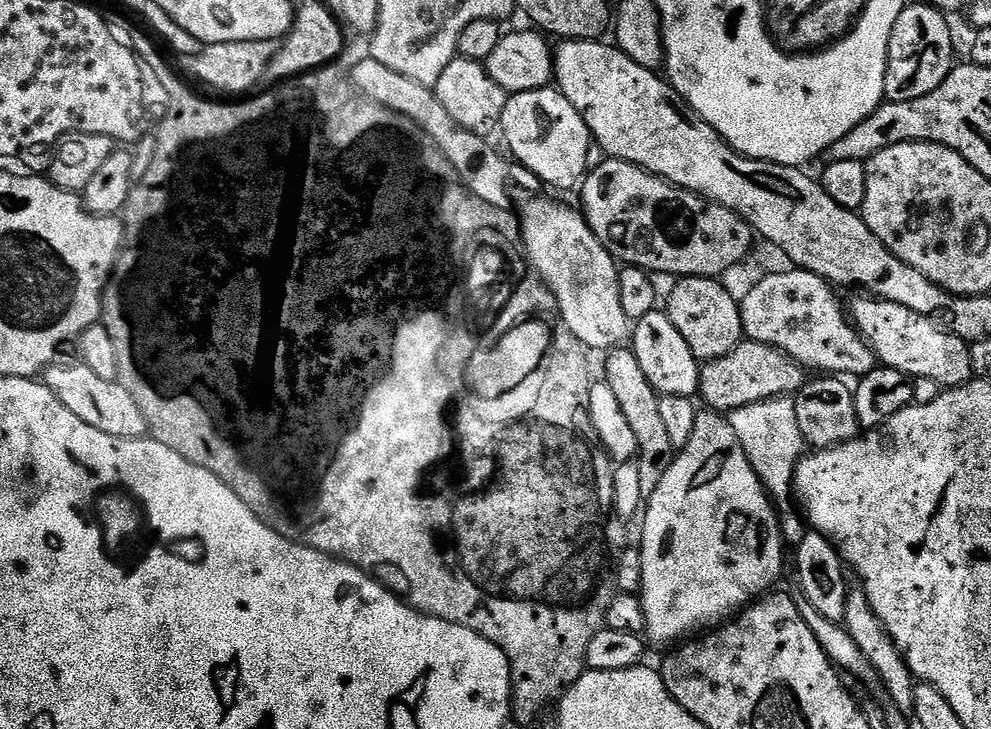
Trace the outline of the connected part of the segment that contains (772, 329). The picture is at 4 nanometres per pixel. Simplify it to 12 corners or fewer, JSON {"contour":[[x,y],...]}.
{"contour":[[764,276],[739,301],[747,339],[804,369],[877,367],[833,285]]}

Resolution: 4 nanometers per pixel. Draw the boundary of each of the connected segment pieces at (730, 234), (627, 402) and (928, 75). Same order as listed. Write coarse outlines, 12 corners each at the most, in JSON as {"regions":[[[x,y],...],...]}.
{"regions":[[[625,160],[582,215],[621,265],[723,277],[752,227]],[[631,350],[607,353],[603,379],[637,439],[645,498],[658,490],[678,449],[660,396]],[[909,3],[890,34],[884,95],[910,102],[952,73],[943,11]]]}

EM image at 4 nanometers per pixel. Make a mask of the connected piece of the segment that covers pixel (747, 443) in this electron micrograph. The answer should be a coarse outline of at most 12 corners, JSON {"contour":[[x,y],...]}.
{"contour":[[795,399],[742,406],[728,421],[764,491],[793,495],[806,448]]}

